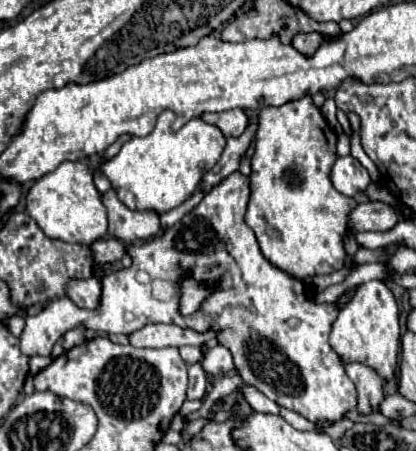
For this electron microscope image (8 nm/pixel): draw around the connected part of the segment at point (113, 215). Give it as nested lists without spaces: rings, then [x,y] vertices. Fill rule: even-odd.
[[[108,189],[102,195],[102,201],[104,201],[106,209],[108,209],[108,223],[110,223],[108,233],[112,237],[116,237],[116,239],[120,239],[124,243],[136,243],[136,241],[146,241],[148,237],[156,237],[158,235],[158,231],[160,231],[160,215],[156,211],[150,211],[150,209],[146,209],[146,211],[132,211],[132,209],[128,209],[118,199],[114,189]]]

